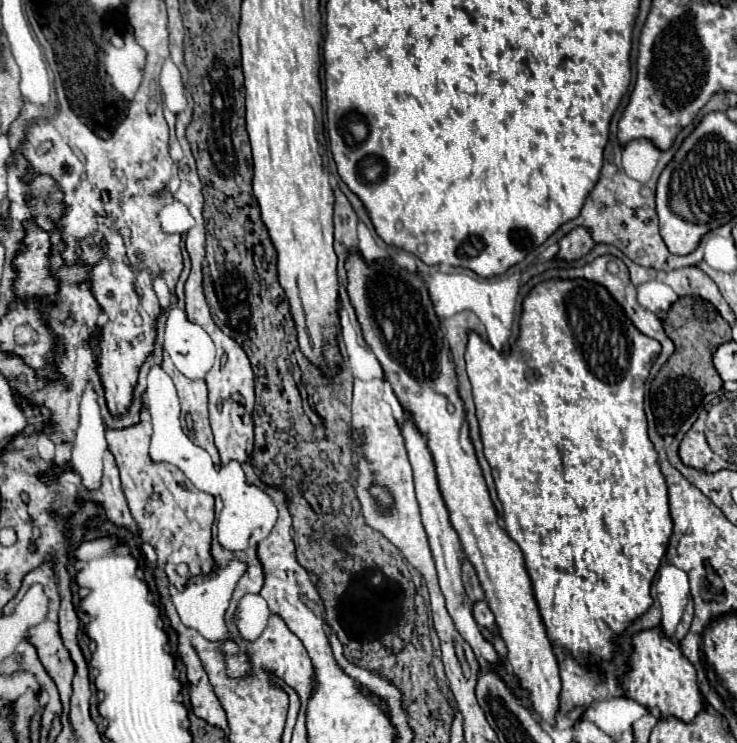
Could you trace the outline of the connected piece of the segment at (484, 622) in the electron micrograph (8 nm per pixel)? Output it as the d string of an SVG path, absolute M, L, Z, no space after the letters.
M486 601L474 603L472 611L474 611L474 619L478 621L478 625L480 625L480 627L484 627L484 629L490 629L490 633L494 633L494 637L496 637L496 635L498 635L498 629L496 629L494 613L492 613L492 611L490 611L490 607L486 605Z

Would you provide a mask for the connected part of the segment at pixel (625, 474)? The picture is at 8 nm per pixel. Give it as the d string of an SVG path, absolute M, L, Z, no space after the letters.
M546 279L532 287L532 291L522 303L518 339L508 351L496 351L490 343L482 339L482 335L474 331L468 333L466 371L472 383L484 455L492 467L496 491L504 507L504 529L524 553L524 563L532 579L540 615L552 645L564 647L570 655L578 657L580 663L606 661L616 655L618 647L614 645L614 635L622 633L638 615L642 615L652 605L650 583L660 567L660 561L668 547L668 539L672 535L666 481L658 465L658 453L648 439L648 425L644 413L644 383L660 349L662 347L658 345L658 341L634 329L634 323L626 317L626 313L622 313L622 305L618 305L614 297L610 297L610 293L602 289L602 285L586 279Z

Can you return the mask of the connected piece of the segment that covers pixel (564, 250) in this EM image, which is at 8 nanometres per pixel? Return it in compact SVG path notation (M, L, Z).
M576 227L572 229L562 241L560 241L560 251L558 251L558 259L564 261L574 261L584 257L592 247L594 247L594 239L590 237L590 229L586 227Z

